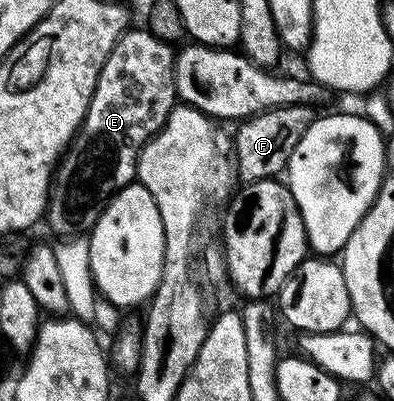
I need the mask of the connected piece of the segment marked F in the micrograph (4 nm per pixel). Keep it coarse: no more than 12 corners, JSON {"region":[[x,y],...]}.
{"region":[[274,107],[238,124],[233,162],[247,179],[286,172],[313,118]]}

